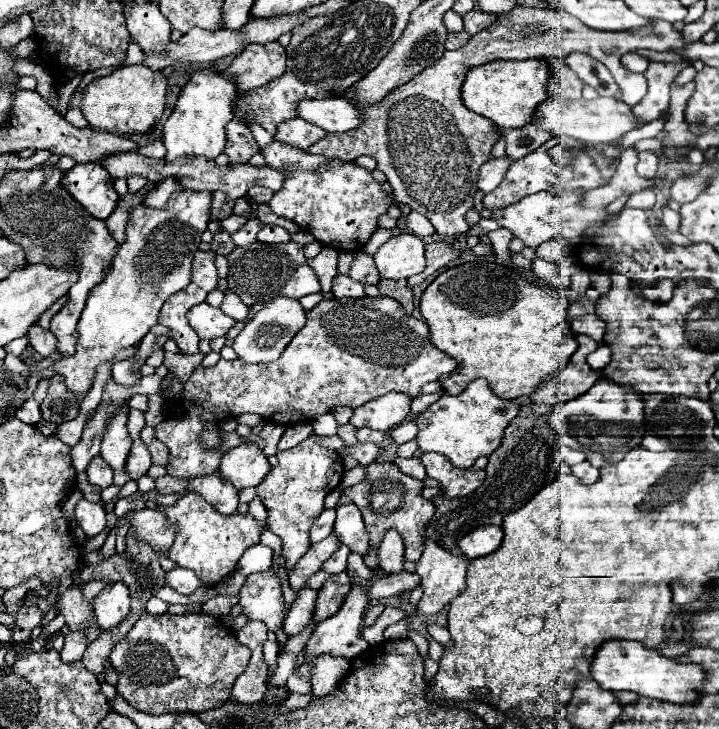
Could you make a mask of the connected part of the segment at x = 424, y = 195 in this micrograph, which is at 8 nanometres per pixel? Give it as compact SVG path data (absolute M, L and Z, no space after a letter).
M517 6L513 12L499 16L493 26L487 30L471 36L471 40L459 48L459 50L447 50L439 62L435 62L431 68L425 68L419 76L403 84L401 88L393 90L385 100L373 106L361 106L365 120L359 128L343 134L327 134L323 140L313 144L307 152L321 154L327 158L339 158L343 162L351 162L359 156L371 156L377 160L377 168L387 176L387 182L393 186L393 194L397 202L407 204L411 210L423 214L431 220L437 234L441 236L457 236L467 234L471 226L465 222L465 212L473 208L473 196L477 192L477 174L479 166L487 160L491 160L491 148L495 140L499 138L499 132L495 130L493 122L485 116L479 116L471 110L467 110L459 98L459 90L465 78L465 72L471 66L487 64L491 60L527 60L533 58L546 58L547 56L565 57L571 52L583 52L591 58L603 62L611 72L615 72L615 66L619 64L619 58L631 50L647 48L647 50L669 50L675 48L677 52L685 50L685 42L681 38L681 32L677 32L669 22L663 20L651 20L653 28L637 28L633 32L601 32L591 30L585 24L581 24L575 16L569 16L567 12L553 10L553 8L523 8Z

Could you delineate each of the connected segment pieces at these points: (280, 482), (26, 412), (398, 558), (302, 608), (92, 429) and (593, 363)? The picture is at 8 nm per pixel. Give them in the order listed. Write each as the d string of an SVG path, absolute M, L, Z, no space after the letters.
M309 436L305 442L297 444L291 450L277 452L277 458L279 464L271 468L271 472L255 490L257 490L257 498L261 498L261 502L267 508L269 530L283 540L283 556L287 560L287 570L291 570L293 564L307 552L311 544L309 528L313 526L313 520L317 520L317 516L323 512L325 496L341 484L345 468L341 456L333 450L321 448L315 436Z
M31 398L31 400L27 400L27 402L17 410L15 418L19 418L19 420L21 420L21 422L25 422L25 424L33 424L33 426L35 426L35 424L41 420L39 404L35 404L35 402L33 402L33 398Z
M387 530L379 548L377 548L377 558L379 558L379 568L383 568L385 574L401 572L403 570L403 540L397 530Z
M303 588L301 592L297 592L297 600L291 604L291 610L285 616L285 624L283 624L283 630L287 636L295 636L307 624L311 624L315 600L317 600L317 590Z
M105 404L101 408L97 408L97 414L87 422L81 440L71 448L71 460L73 460L73 468L77 472L83 472L91 458L95 458L99 454L99 446L101 446L101 436L105 432L105 420L107 420L107 412L111 408Z
M599 344L597 350L587 356L587 364L589 364L593 370L601 372L601 370L609 364L609 358L611 358L611 350L609 350L605 344Z

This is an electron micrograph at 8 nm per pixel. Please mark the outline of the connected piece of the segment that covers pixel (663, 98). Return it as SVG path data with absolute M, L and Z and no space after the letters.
M679 54L681 62L651 62L649 70L645 74L649 92L643 98L639 106L633 108L635 116L641 116L641 120L651 122L659 118L659 112L669 106L669 84L671 80L687 66L691 66L691 60L685 54Z

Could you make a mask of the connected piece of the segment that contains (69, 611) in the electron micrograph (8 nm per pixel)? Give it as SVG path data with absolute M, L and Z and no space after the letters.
M71 584L59 598L59 614L65 616L65 622L69 624L71 630L83 630L93 642L99 636L99 628L91 628L87 622L93 620L93 608L91 604L83 602L81 588Z

